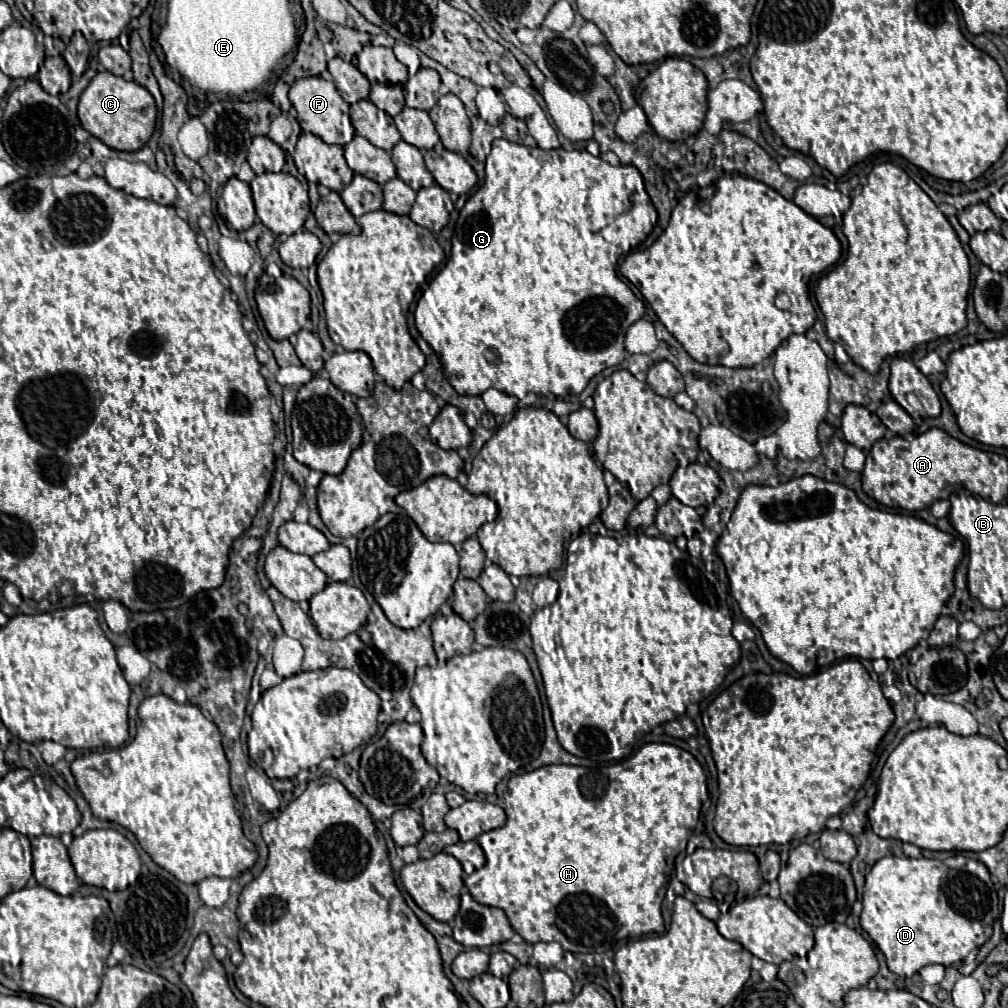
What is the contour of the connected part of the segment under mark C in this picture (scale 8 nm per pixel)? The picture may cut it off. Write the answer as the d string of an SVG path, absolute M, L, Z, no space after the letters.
M102 71L80 95L78 119L82 127L94 137L98 137L104 145L116 151L138 151L148 143L154 133L156 105L150 91L142 85L134 81L128 83L122 77L112 75L110 71Z

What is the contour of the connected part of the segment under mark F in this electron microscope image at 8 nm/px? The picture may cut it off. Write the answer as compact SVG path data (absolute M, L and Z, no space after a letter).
M306 77L294 81L290 87L290 101L296 109L296 119L306 133L314 133L326 143L336 143L336 145L346 145L354 137L354 127L350 123L348 115L348 103L340 97L336 85L332 81L326 81L322 77Z

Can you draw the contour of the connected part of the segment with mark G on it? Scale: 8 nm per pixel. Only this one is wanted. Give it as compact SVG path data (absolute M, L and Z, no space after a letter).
M494 139L492 151L486 157L486 181L484 185L466 201L456 221L454 239L452 239L452 253L444 269L438 277L430 283L428 291L422 295L416 307L416 329L420 335L430 343L444 365L444 373L450 385L460 395L482 395L488 389L498 389L506 395L524 399L526 393L548 395L548 391L556 397L578 395L586 389L588 381L604 371L606 367L618 365L626 359L624 337L628 327L644 315L644 303L632 293L632 289L616 275L618 260L630 251L634 251L657 224L658 213L644 189L642 175L632 165L612 167L608 161L590 155L588 151L566 151L566 149L552 149L544 151L540 147L524 147L512 143L508 139Z

